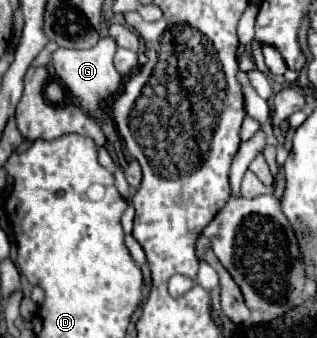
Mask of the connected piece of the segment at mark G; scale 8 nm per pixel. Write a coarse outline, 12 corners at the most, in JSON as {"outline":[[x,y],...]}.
{"outline":[[116,43],[52,53],[54,73],[92,115],[118,93]]}

